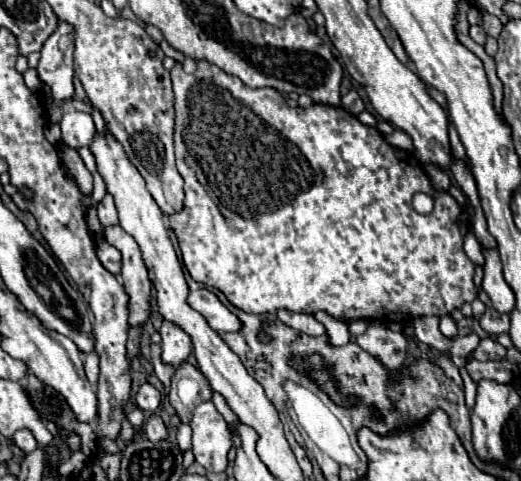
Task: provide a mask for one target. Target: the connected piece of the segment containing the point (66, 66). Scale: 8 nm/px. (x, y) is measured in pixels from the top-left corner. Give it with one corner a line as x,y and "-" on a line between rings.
59,22
59,28
45,40
41,48
41,60
37,74
43,84
51,88
55,104
63,104
75,98
73,84
73,26

